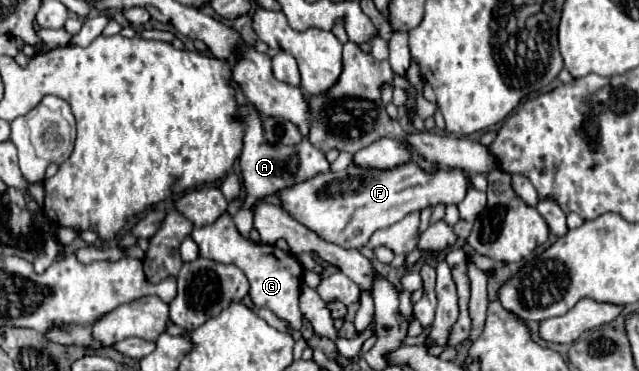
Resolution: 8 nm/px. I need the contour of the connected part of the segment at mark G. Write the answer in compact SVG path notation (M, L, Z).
M224 212L214 224L194 228L192 234L194 242L200 248L202 258L210 258L216 262L232 262L236 264L246 278L250 280L250 298L256 304L256 308L270 308L280 320L288 322L288 332L292 334L294 330L300 330L302 326L302 314L298 310L298 292L300 292L300 280L302 280L302 264L282 252L278 246L268 246L268 244L254 244L250 240L244 240L228 212Z

